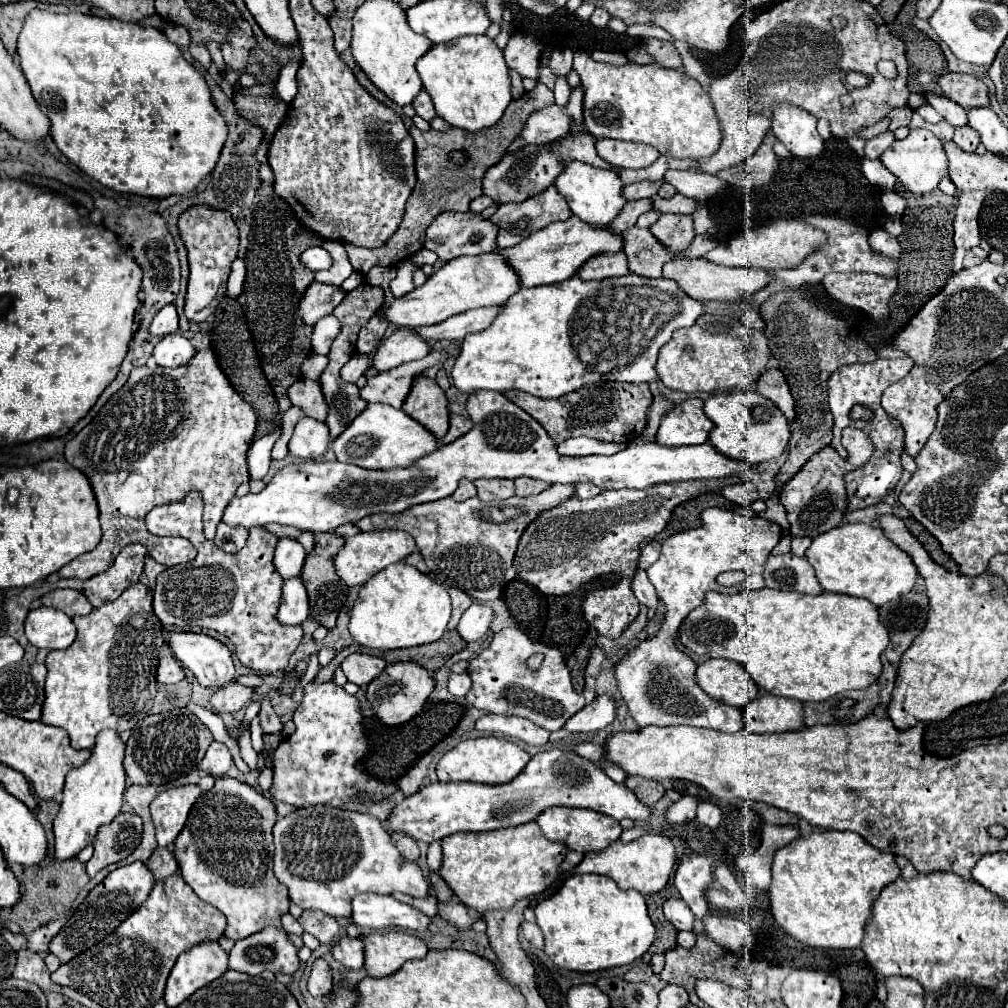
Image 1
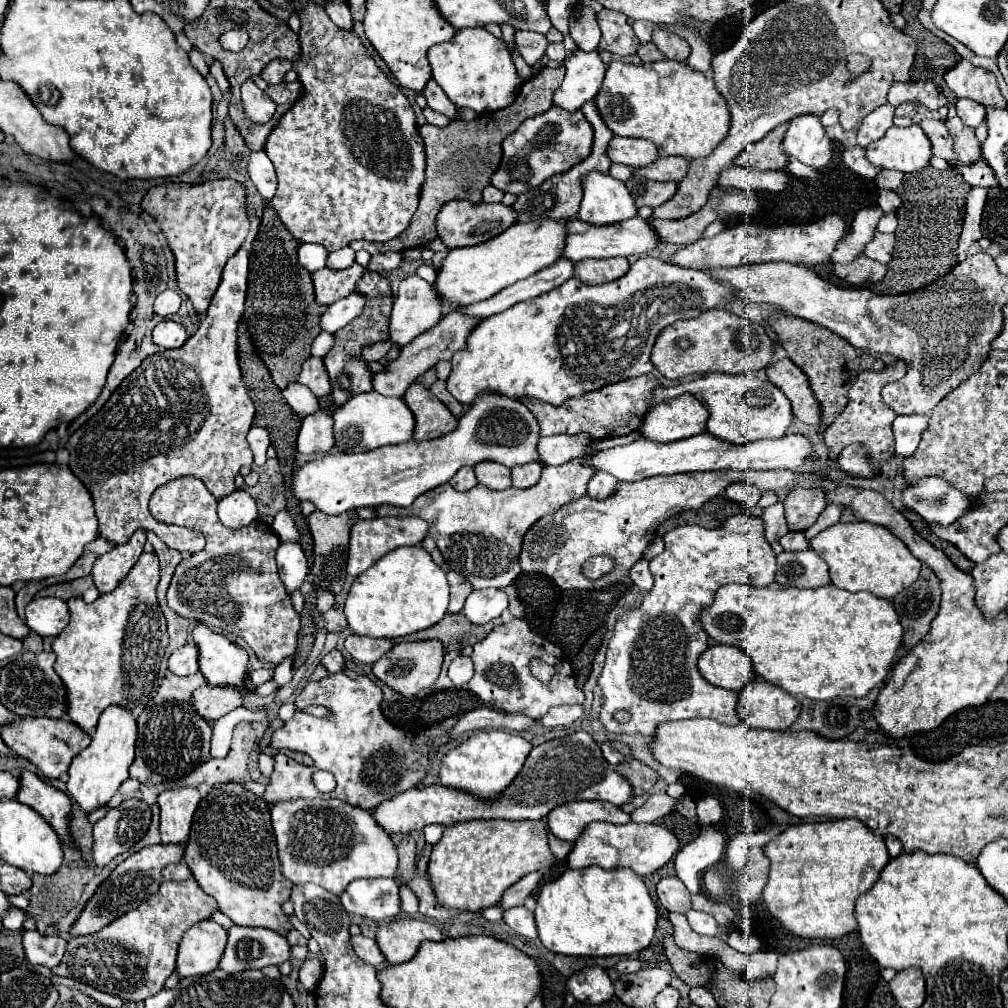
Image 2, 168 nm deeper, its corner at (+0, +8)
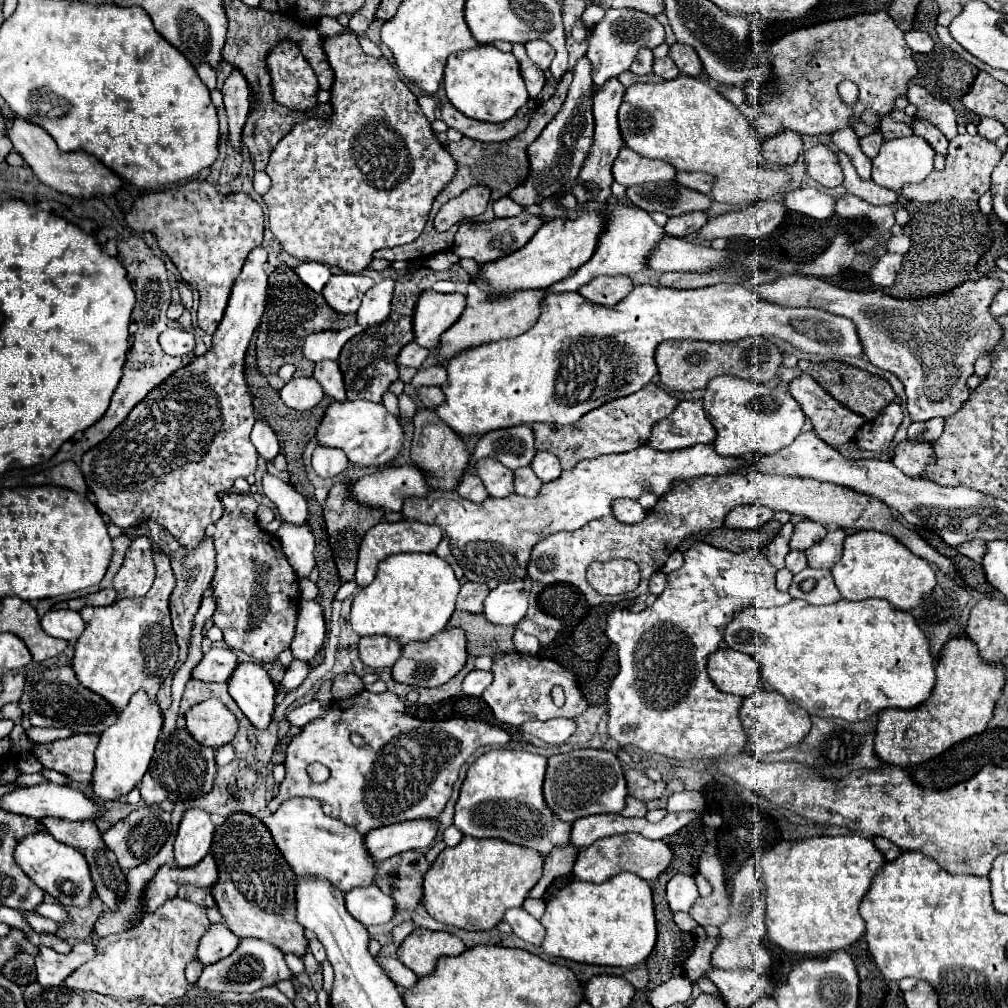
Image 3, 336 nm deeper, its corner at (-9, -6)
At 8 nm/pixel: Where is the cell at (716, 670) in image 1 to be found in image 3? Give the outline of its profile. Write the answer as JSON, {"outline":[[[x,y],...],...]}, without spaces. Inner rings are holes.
{"outline":[[[717,648],[713,654],[709,654],[707,670],[713,684],[721,692],[747,698],[763,688],[759,662],[753,656],[731,648]]]}

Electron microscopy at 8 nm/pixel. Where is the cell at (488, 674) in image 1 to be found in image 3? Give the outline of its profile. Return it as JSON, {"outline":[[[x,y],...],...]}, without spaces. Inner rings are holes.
{"outline":[[[501,654],[495,656],[495,664],[491,668],[493,672],[493,684],[483,692],[483,700],[491,706],[495,718],[499,722],[511,724],[511,726],[521,726],[527,720],[551,720],[551,718],[575,718],[587,708],[587,700],[581,696],[577,688],[575,676],[565,670],[561,664],[531,656],[531,654]],[[561,686],[565,692],[565,704],[559,708],[551,700],[551,688]]]}

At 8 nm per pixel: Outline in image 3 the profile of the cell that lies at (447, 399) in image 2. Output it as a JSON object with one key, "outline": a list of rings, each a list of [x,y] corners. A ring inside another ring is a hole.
{"outline":[[[419,386],[417,388],[417,398],[427,406],[427,408],[433,408],[433,406],[439,406],[445,396],[441,392],[439,386]]]}

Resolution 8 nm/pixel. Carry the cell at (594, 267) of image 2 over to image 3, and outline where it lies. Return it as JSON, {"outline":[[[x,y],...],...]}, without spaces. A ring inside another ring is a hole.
{"outline":[[[597,276],[579,288],[579,294],[599,306],[615,306],[633,290],[629,276]]]}

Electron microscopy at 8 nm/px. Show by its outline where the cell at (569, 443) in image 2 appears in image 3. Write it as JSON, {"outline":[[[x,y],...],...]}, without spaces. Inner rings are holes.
{"outline":[[[537,452],[531,462],[531,468],[539,476],[541,482],[551,482],[561,476],[559,460],[557,460],[557,456],[553,456],[549,452]]]}

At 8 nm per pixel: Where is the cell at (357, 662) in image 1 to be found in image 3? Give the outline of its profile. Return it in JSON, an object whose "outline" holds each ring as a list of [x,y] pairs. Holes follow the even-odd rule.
{"outline":[[[365,636],[359,640],[359,656],[369,668],[391,668],[401,656],[401,644],[389,636]]]}

